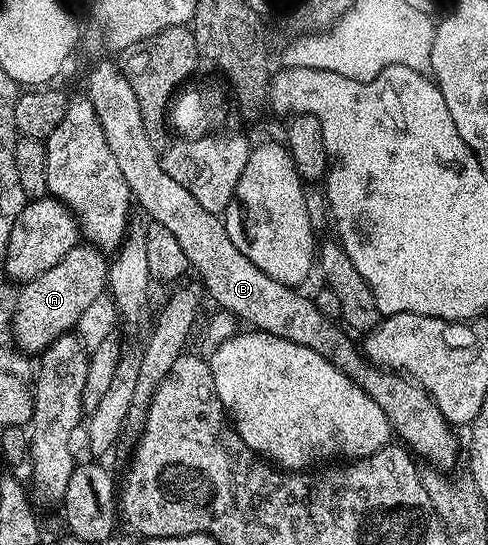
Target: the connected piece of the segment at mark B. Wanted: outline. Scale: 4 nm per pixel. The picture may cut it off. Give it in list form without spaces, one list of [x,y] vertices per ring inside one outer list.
[[[98,62],[90,70],[90,75],[86,78],[86,86],[85,97],[90,99],[92,108],[96,108],[96,120],[100,120],[100,128],[104,128],[104,140],[108,140],[108,149],[112,151],[116,165],[120,167],[120,172],[128,184],[131,199],[137,205],[138,202],[142,205],[143,212],[148,216],[147,219],[164,224],[164,228],[168,228],[168,232],[172,232],[172,237],[179,242],[184,256],[188,256],[190,270],[199,274],[195,275],[200,279],[205,293],[209,297],[211,294],[222,305],[219,307],[225,313],[234,315],[235,319],[241,320],[243,323],[245,323],[244,321],[250,322],[246,324],[249,324],[253,329],[262,330],[265,334],[275,334],[284,340],[292,340],[296,344],[312,348],[317,354],[323,354],[325,358],[330,359],[354,383],[360,388],[364,388],[364,392],[368,392],[368,396],[372,396],[372,400],[376,400],[376,404],[380,404],[380,408],[386,413],[386,419],[390,422],[391,431],[397,437],[399,434],[403,438],[401,441],[419,459],[422,457],[426,464],[429,464],[433,469],[443,472],[453,471],[450,469],[453,468],[454,461],[458,458],[458,442],[454,439],[456,430],[436,408],[434,402],[430,399],[430,395],[417,382],[407,380],[401,373],[391,372],[373,364],[368,364],[365,357],[360,353],[359,347],[358,350],[354,347],[353,340],[355,341],[355,339],[337,321],[321,315],[319,310],[316,309],[313,297],[306,295],[305,298],[304,295],[297,294],[299,292],[297,289],[286,286],[283,282],[272,280],[270,276],[260,272],[236,248],[236,244],[232,244],[232,240],[226,231],[225,221],[219,215],[208,212],[208,208],[202,207],[196,201],[196,196],[192,196],[192,192],[188,192],[188,188],[184,188],[184,184],[172,180],[172,176],[168,176],[168,172],[164,172],[159,151],[150,143],[150,137],[142,123],[140,104],[136,100],[136,94],[132,92],[132,86],[128,84],[128,80],[122,74],[121,69],[115,63],[113,66],[110,62]]]

